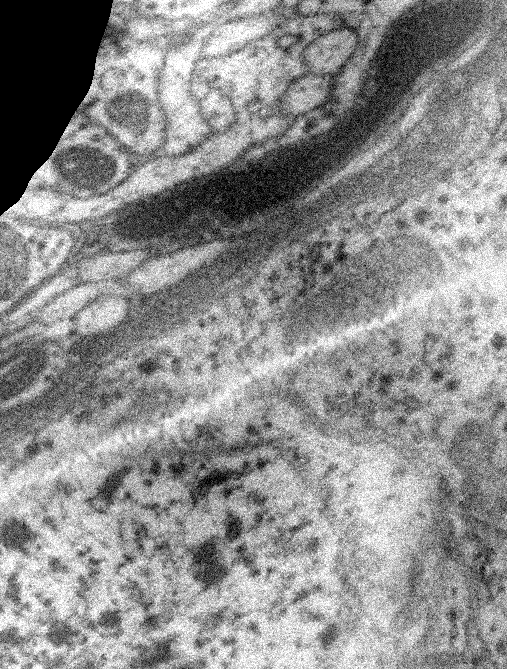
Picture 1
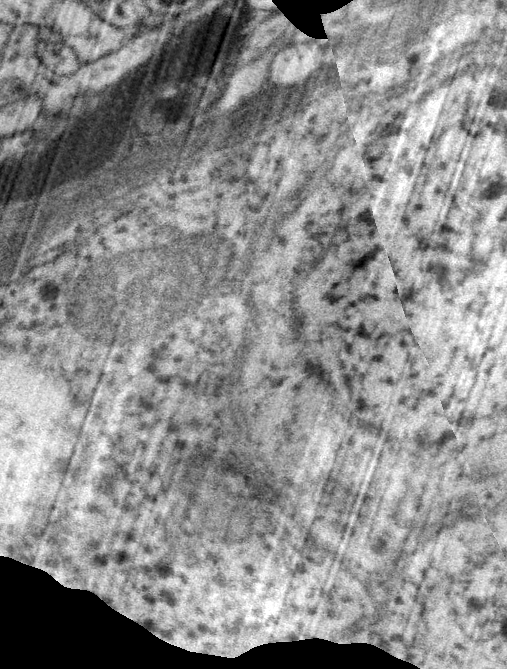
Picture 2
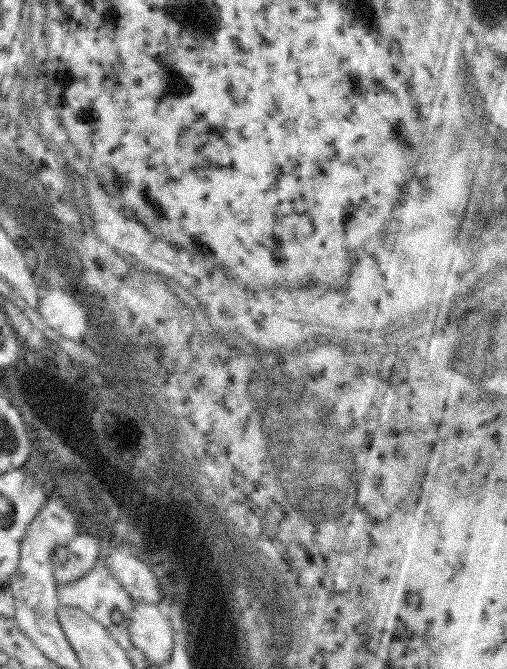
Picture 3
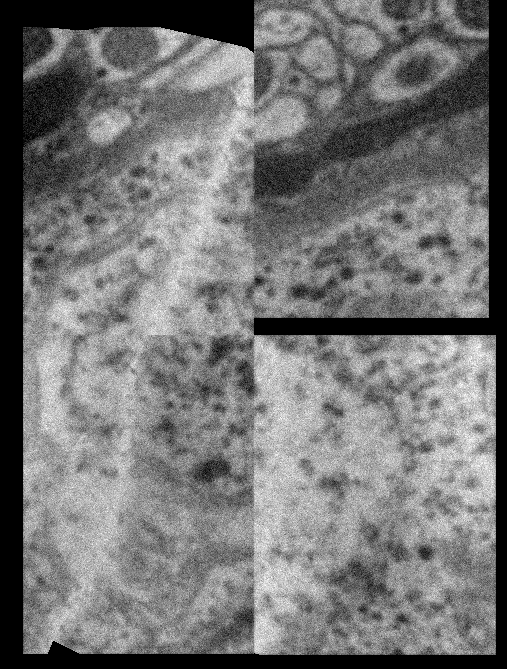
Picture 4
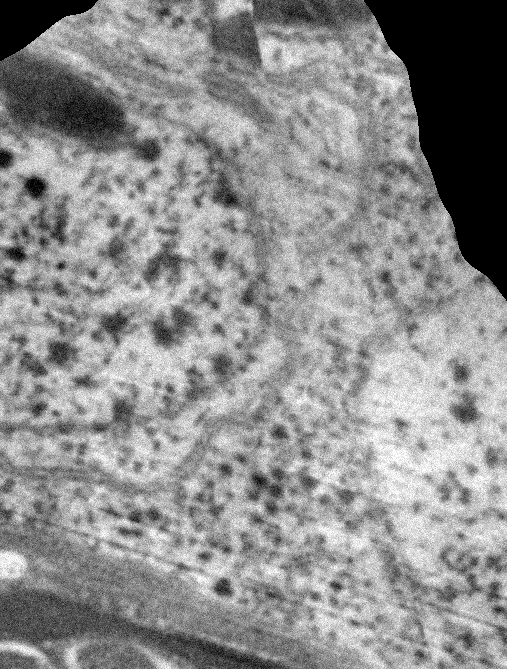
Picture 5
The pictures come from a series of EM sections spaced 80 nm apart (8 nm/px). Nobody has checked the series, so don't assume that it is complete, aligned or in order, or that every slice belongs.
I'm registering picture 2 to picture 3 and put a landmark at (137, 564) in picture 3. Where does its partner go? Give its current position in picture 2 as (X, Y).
(41, 107)

